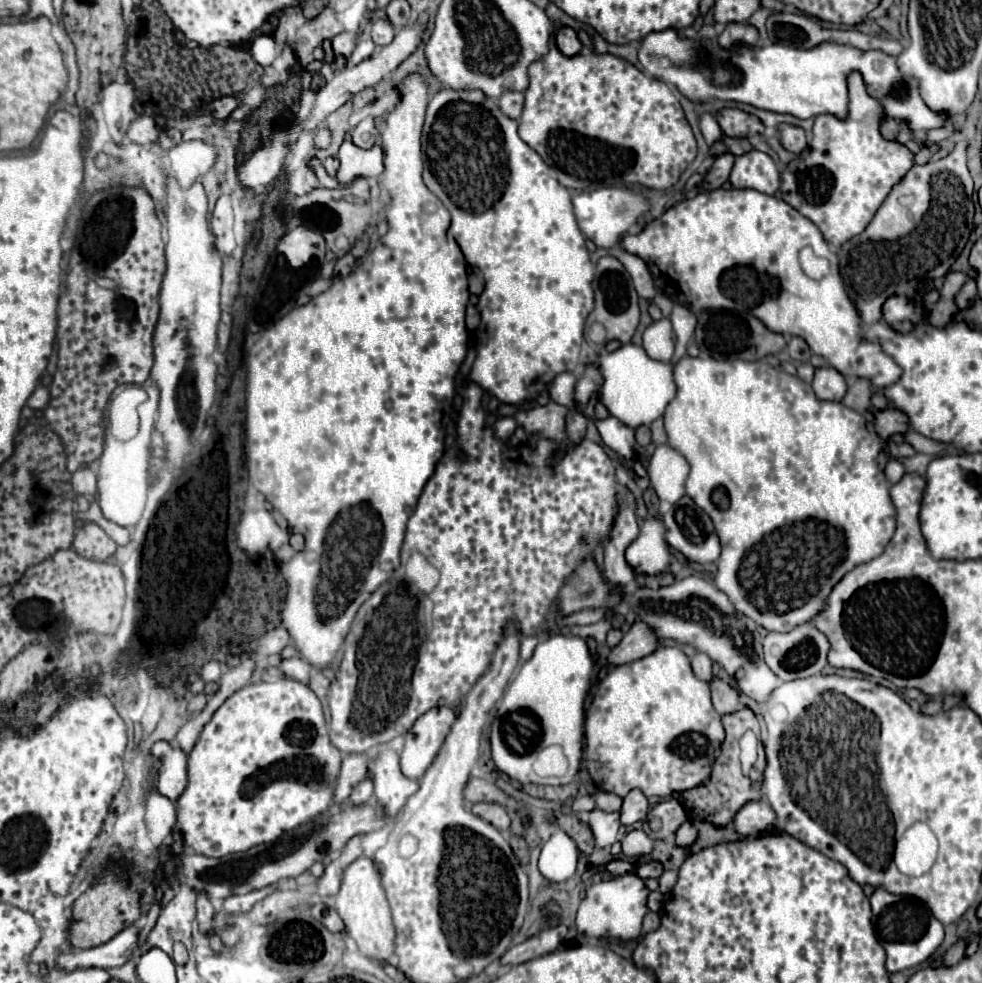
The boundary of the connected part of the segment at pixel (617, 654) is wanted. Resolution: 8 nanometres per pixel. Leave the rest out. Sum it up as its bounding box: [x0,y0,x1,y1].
[607,620,657,668]

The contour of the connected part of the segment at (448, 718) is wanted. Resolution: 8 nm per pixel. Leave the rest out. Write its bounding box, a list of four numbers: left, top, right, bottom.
[401,706,455,778]

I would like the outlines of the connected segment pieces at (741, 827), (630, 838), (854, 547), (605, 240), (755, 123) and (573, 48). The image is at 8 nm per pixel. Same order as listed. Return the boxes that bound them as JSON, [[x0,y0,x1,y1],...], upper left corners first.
[[733,800,775,836],[621,830,653,856],[663,356,895,632],[575,188,647,248],[717,108,765,138],[555,26,581,56]]

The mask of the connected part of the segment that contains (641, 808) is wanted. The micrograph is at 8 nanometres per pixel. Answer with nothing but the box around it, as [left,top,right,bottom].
[621,790,649,826]

